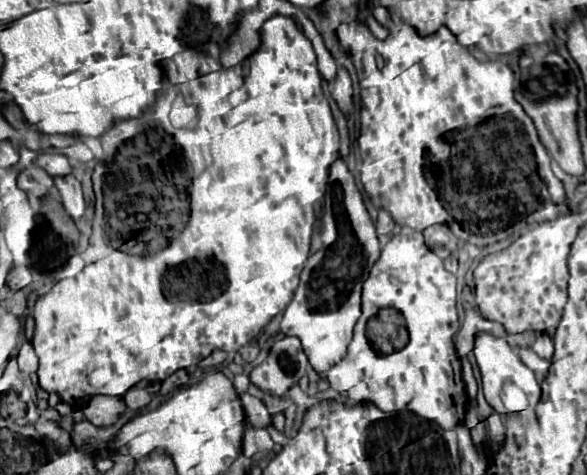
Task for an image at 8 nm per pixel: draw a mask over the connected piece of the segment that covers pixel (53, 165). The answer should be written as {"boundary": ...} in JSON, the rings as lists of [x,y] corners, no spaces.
{"boundary":[[[40,153],[36,157],[36,165],[40,165],[50,177],[64,177],[72,173],[70,161],[60,153]]]}

